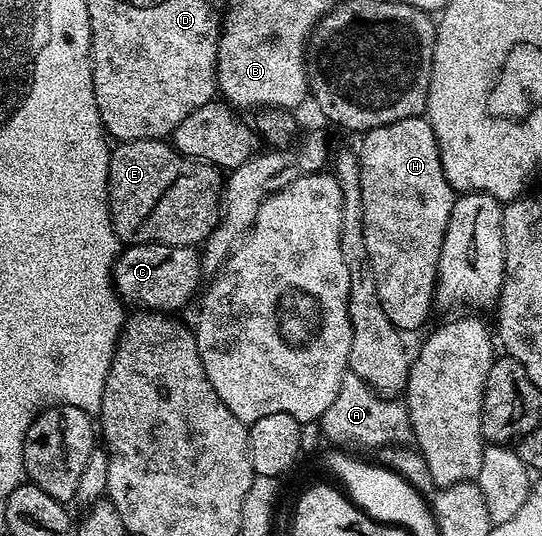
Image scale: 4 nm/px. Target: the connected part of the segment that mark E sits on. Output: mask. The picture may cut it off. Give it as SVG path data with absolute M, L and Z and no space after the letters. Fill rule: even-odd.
M161 138L119 141L110 151L110 218L118 218L114 231L123 243L159 242L169 246L205 243L218 224L223 189L219 167L187 158ZM142 214L150 214L150 222L142 222Z

